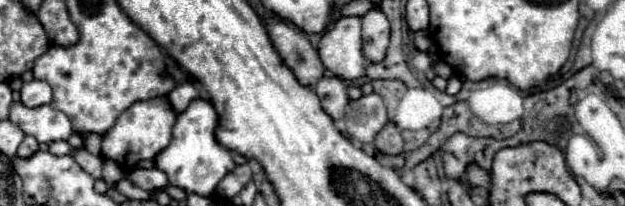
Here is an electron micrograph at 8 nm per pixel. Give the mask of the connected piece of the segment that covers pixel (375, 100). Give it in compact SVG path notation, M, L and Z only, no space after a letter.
M366 94L358 100L350 100L346 106L346 116L342 120L344 130L356 144L374 142L376 134L388 122L384 100L378 94Z

